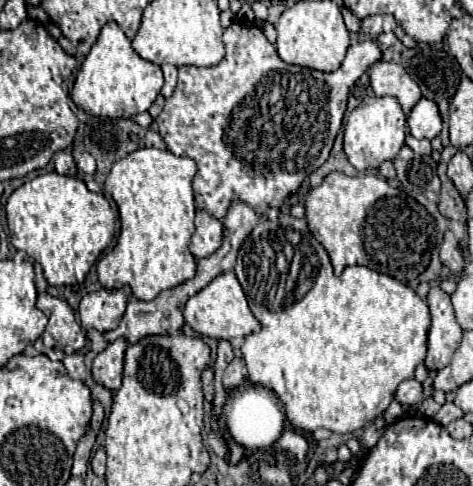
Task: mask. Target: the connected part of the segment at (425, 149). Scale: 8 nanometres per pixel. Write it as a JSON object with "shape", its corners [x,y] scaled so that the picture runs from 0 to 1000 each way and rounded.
{"shape":[[[865,270],[856,284],[856,296],[865,300],[873,313],[888,317],[890,321],[907,321],[907,317],[915,313],[909,288],[882,288],[882,284],[873,284],[873,280],[869,280]]]}

